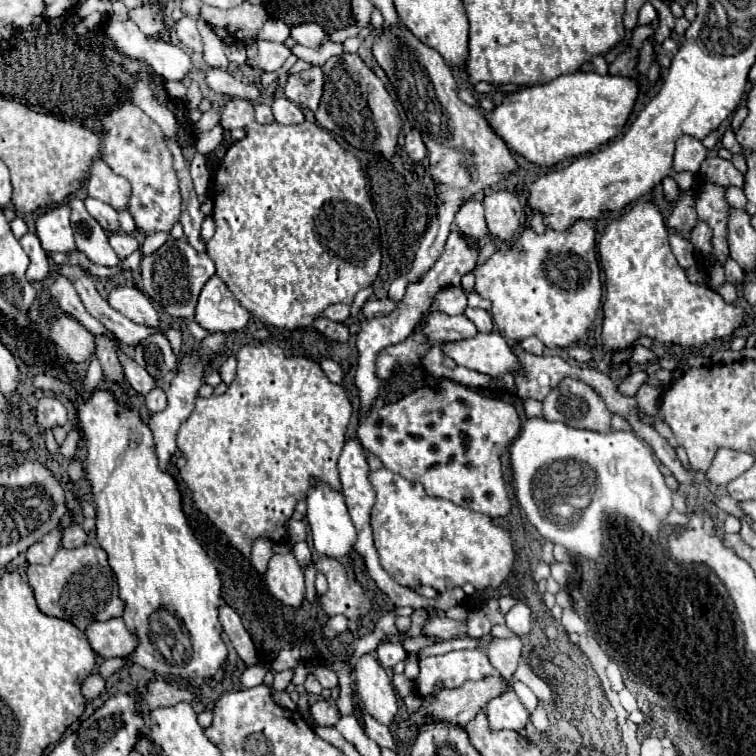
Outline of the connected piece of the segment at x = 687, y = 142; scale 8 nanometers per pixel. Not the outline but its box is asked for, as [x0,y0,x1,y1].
[674,135,708,173]

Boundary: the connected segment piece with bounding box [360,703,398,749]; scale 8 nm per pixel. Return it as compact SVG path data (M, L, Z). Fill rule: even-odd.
M360 703L360 711L362 711L362 715L364 715L364 731L366 731L366 735L368 735L370 739L374 739L380 747L396 749L396 747L398 747L398 741L394 739L390 727L386 727L386 725L378 723L374 717L370 717L370 715L366 713L366 709L364 709L362 703Z

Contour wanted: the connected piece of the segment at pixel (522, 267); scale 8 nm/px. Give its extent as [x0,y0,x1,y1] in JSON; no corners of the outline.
[474,221,602,349]

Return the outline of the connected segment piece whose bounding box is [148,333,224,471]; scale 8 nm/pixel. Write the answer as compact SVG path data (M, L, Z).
M212 333L208 339L200 341L198 347L188 353L182 361L180 361L180 367L178 367L178 373L176 377L172 379L170 383L170 391L168 391L168 407L160 413L160 415L150 415L148 419L148 427L152 429L154 433L154 443L156 443L156 455L158 455L158 461L160 461L160 469L166 471L174 451L176 451L176 433L180 429L180 425L188 419L188 415L192 413L192 407L194 407L194 401L196 401L196 393L202 385L202 375L206 371L206 359L208 363L218 357L220 353L224 351L224 335L222 333Z

